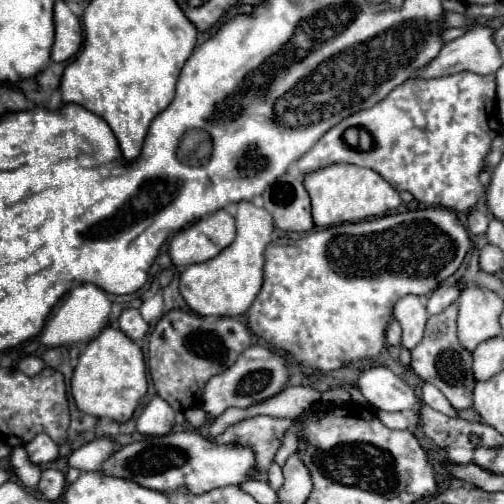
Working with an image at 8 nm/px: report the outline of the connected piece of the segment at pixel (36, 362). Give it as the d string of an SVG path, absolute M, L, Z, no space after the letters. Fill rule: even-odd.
M27 356L27 358L23 358L23 360L17 364L17 368L19 368L23 374L27 374L27 376L37 376L37 374L43 370L43 362L41 362L41 358Z

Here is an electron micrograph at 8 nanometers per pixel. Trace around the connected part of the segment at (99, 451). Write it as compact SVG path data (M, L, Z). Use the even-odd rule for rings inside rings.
M107 438L83 444L81 448L71 452L69 468L79 468L81 472L95 472L99 470L99 464L103 464L103 460L107 460L107 456L115 452L115 448L119 448L119 444Z

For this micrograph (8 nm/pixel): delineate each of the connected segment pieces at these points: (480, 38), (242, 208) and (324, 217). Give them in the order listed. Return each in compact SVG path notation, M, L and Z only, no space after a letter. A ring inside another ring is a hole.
M477 24L475 28L471 28L463 36L443 44L439 54L427 66L415 70L415 78L423 78L423 80L441 78L441 76L463 72L463 70L469 70L469 72L475 72L475 74L495 74L501 68L501 64L503 64L503 58L501 58L499 50L493 44L493 30L487 28L487 26Z
M239 202L235 222L237 236L219 256L201 264L191 264L181 272L179 292L199 316L241 316L251 308L263 286L265 248L273 238L271 214L251 202Z
M333 164L305 176L305 188L311 196L313 220L317 228L327 228L343 222L359 222L373 216L383 216L401 206L399 192L391 188L375 170L353 164Z

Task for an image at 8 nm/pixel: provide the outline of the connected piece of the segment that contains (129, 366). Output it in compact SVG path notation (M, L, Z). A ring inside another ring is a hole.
M105 328L95 340L87 344L87 350L81 352L79 364L71 378L71 394L77 408L95 418L109 418L113 422L127 422L139 400L147 392L147 374L141 348L127 340L117 328Z

